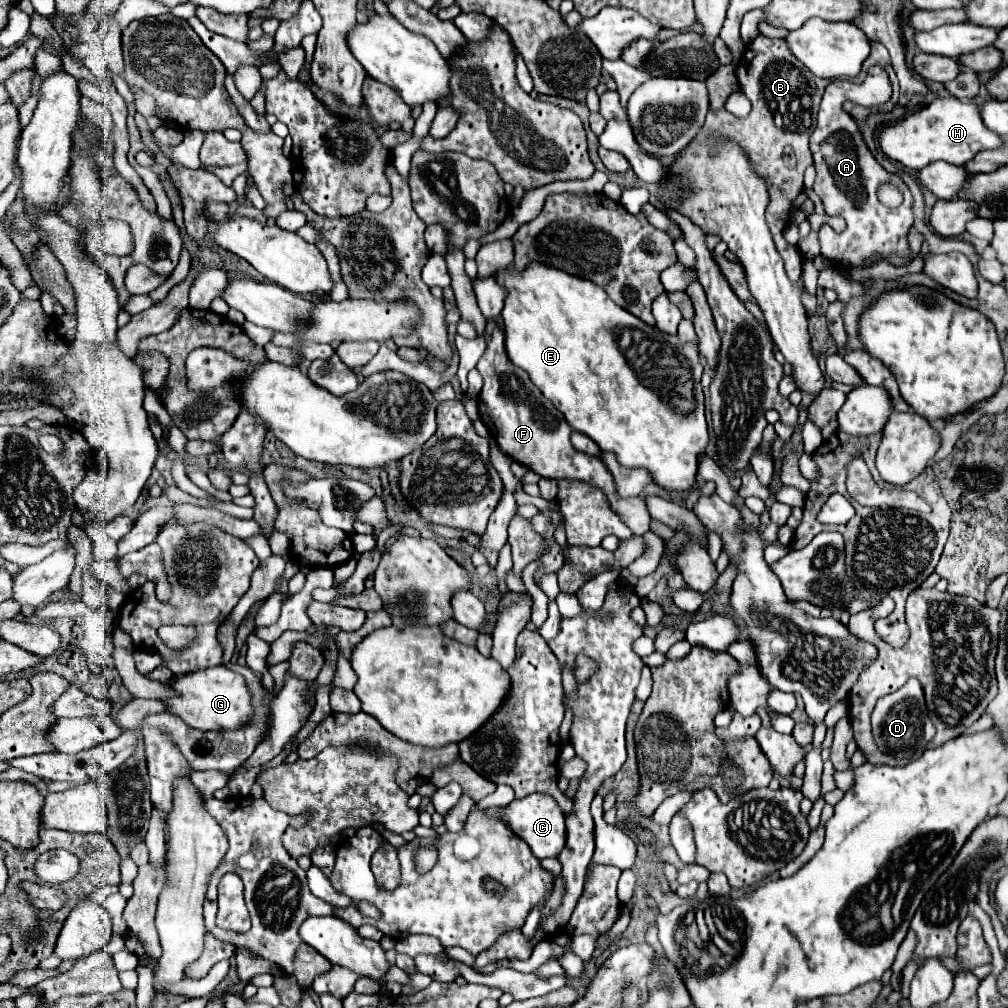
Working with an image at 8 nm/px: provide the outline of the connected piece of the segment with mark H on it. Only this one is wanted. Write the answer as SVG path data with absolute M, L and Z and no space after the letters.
M956 97L936 99L930 105L922 107L920 111L912 113L910 117L900 119L898 123L884 125L880 129L878 143L888 159L900 163L908 171L918 171L938 159L952 165L964 165L976 153L984 149L996 149L1002 143L1000 135L984 127L978 111L980 111L978 105L964 103Z

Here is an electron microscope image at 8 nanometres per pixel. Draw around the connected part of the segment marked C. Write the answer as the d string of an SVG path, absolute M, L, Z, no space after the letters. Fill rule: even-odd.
M532 793L524 799L514 799L506 807L490 807L486 809L486 815L500 819L516 837L528 843L530 851L538 859L556 857L560 853L560 847L564 847L564 813L550 795Z

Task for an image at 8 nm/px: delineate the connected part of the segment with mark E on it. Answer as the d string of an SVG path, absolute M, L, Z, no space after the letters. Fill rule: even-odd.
M528 263L524 271L508 265L498 269L494 279L506 289L502 319L508 359L530 375L532 383L556 405L568 425L596 441L602 451L616 453L622 465L648 469L654 483L670 491L692 487L698 469L696 459L708 443L700 387L702 363L696 347L684 347L676 335L664 335L656 327L634 319L600 285L566 271L542 263Z

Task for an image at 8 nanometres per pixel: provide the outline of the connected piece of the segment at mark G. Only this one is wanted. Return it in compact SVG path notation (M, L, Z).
M224 665L198 669L186 675L176 675L170 683L166 683L166 687L174 691L172 697L160 699L166 705L166 711L180 717L186 725L194 729L202 731L238 729L252 717L250 691L244 683L244 677L240 673L228 671Z

